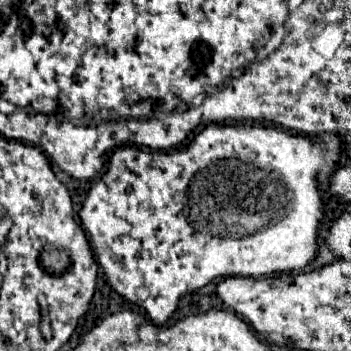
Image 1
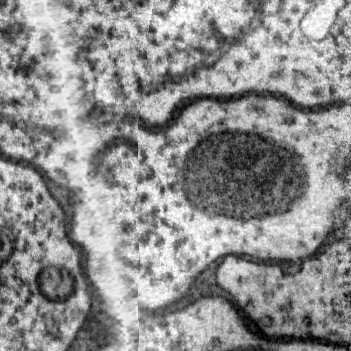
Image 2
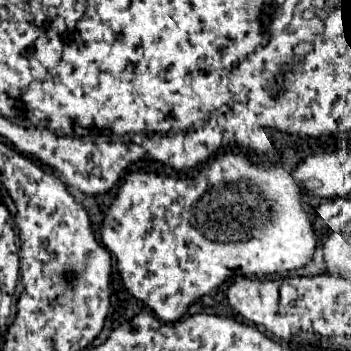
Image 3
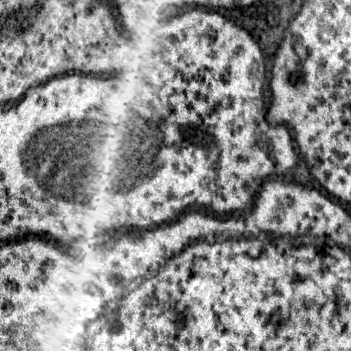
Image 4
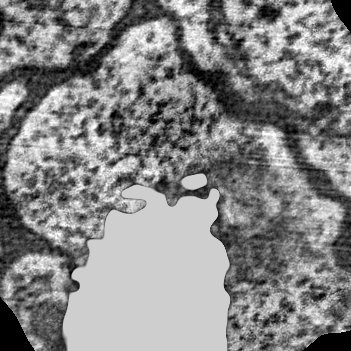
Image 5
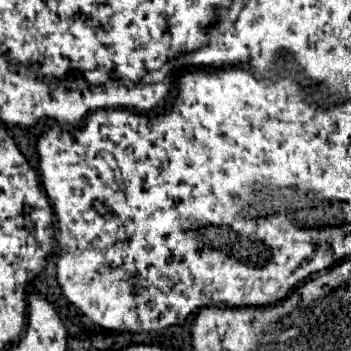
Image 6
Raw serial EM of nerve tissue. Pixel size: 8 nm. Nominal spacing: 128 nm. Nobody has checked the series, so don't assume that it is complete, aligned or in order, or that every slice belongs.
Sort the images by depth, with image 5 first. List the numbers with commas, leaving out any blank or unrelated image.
5, 6, 4, 2, 1, 3

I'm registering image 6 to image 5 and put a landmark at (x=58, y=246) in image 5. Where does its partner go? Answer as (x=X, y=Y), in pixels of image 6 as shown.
(x=186, y=312)

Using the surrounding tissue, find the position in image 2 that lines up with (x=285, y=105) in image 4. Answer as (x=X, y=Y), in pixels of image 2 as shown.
(x=68, y=257)

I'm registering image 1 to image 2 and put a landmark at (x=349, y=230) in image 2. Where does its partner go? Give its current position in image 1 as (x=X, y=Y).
(x=350, y=252)

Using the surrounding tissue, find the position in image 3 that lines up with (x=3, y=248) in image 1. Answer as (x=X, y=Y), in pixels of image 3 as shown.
(x=12, y=259)

